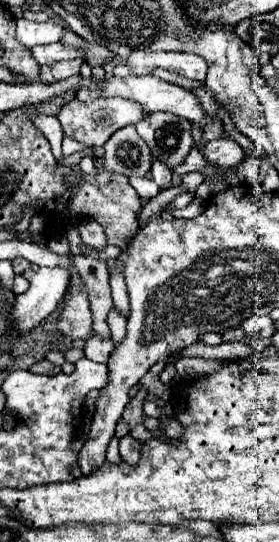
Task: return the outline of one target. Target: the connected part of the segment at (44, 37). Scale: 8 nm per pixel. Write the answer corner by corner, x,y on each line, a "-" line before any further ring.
52,16
46,22
28,22
20,18
18,28
16,28
16,38
18,42
30,48
38,44
60,42
64,38
64,20
58,16

